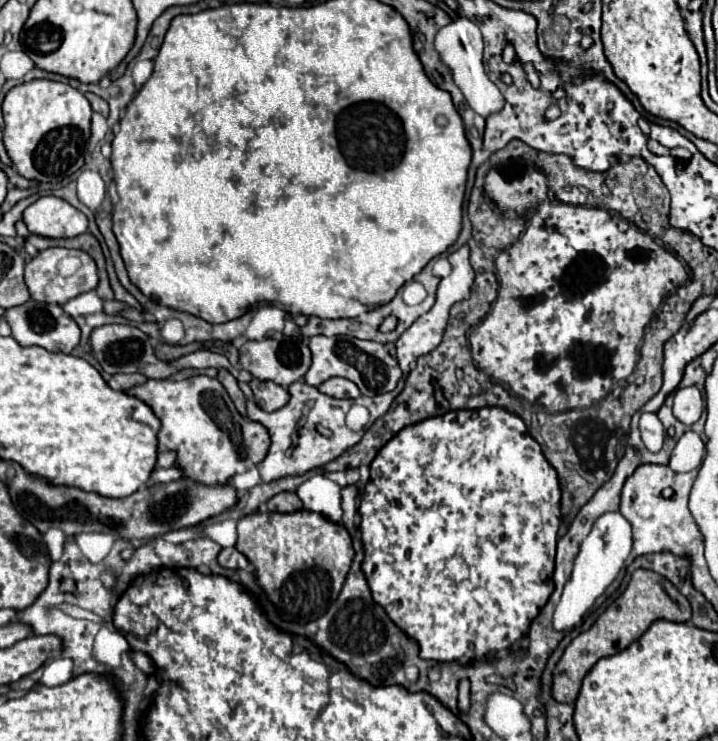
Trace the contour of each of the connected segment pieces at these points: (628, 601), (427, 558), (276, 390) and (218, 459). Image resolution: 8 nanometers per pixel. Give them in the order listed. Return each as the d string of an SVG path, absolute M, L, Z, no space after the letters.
M636 569L626 591L596 619L596 623L588 631L580 633L566 647L562 659L558 661L558 665L554 669L554 685L552 685L554 699L560 703L574 705L574 701L580 693L582 679L596 665L596 661L602 657L616 655L622 649L626 649L632 641L640 639L654 621L658 621L658 619L666 619L666 621L674 621L674 623L690 621L690 617L692 617L690 605L686 601L684 603L678 601L670 593L678 593L678 589L666 577L662 577L654 571L648 571L648 569Z
M500 407L450 411L446 415L430 417L416 425L404 427L396 437L392 437L392 441L384 445L384 449L380 449L380 453L370 463L370 481L364 489L358 513L364 545L362 573L368 581L372 597L378 605L384 607L388 617L396 625L400 625L400 629L404 629L406 637L418 643L422 659L432 659L438 663L456 661L460 665L466 665L484 659L488 653L494 653L498 649L510 649L518 639L528 633L530 623L538 617L540 609L546 605L548 597L554 591L550 577L555 567L556 533L562 519L560 483L556 471L542 455L540 445L530 437L524 421Z
M252 379L250 387L254 391L254 401L264 411L278 411L280 407L284 407L290 401L288 389L282 385L276 385L274 381Z
M196 375L182 381L156 381L150 379L144 385L132 389L132 395L142 399L154 409L162 421L158 433L160 451L178 451L178 465L184 469L186 477L192 477L206 485L226 483L236 473L254 467L264 459L270 437L260 423L244 419L218 379Z

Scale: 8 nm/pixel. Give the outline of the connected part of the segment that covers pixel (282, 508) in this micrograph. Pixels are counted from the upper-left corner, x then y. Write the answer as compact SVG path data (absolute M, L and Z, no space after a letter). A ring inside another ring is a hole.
M284 491L284 493L278 493L278 495L270 497L266 505L268 505L270 511L292 513L292 511L296 511L296 509L302 507L302 501L298 499L298 495L294 491Z

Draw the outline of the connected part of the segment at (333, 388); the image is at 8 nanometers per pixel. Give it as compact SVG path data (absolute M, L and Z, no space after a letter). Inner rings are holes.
M332 377L326 383L322 383L318 389L336 399L358 399L360 397L356 383L344 379L344 377Z

